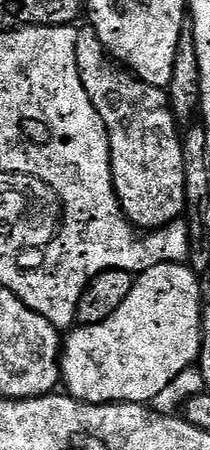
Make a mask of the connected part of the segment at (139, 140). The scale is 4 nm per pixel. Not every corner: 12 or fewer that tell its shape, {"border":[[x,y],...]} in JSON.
{"border":[[76,31],[108,129],[112,187],[144,232],[185,217],[182,130],[167,93]]}

